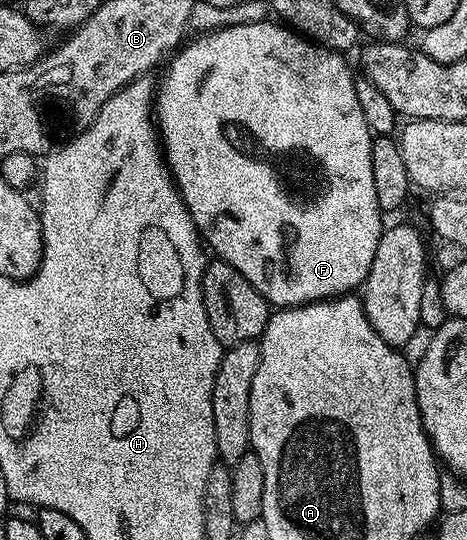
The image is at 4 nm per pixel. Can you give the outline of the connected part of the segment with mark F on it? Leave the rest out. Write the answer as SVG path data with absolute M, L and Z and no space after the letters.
M265 21L265 22L262 22L262 23L239 23L239 24L238 24L238 25L234 25L234 26L233 26L233 27L222 27L222 28L219 28L219 29L212 29L212 30L209 30L209 31L208 31L208 32L207 32L207 33L200 33L200 34L197 34L197 35L200 35L200 36L198 36L198 37L197 37L197 39L196 39L196 40L194 40L194 41L193 41L193 43L188 43L188 42L185 42L185 43L184 43L184 44L183 44L183 46L181 46L181 47L180 47L180 48L179 48L179 50L177 50L177 51L176 51L176 52L175 52L175 54L173 54L173 55L172 55L172 56L171 56L171 59L172 59L172 58L173 58L173 59L172 59L172 64L170 64L170 65L169 65L169 67L168 67L168 72L166 72L166 73L165 73L165 75L164 75L164 80L162 80L162 81L161 81L161 83L160 83L160 87L159 87L159 83L158 83L158 90L157 90L157 91L156 91L156 92L155 92L155 95L154 95L154 119L155 119L155 122L156 122L156 123L157 123L157 124L158 124L158 139L159 139L159 142L160 142L160 143L161 143L161 144L162 144L162 158L163 158L163 160L164 160L164 162L165 162L165 164L166 164L166 166L167 166L167 168L168 168L168 170L169 170L169 171L171 171L171 172L172 172L172 180L174 180L174 182L176 182L176 188L178 188L178 189L179 189L179 190L180 190L180 196L181 196L181 197L182 197L182 201L183 201L183 202L184 202L184 204L185 204L185 205L186 205L186 209L187 209L187 210L188 210L188 212L189 212L189 213L190 213L190 217L191 217L191 218L192 218L192 220L193 220L193 221L194 221L194 225L195 225L195 226L196 226L196 230L197 230L197 231L199 231L199 233L200 233L200 238L201 238L201 240L203 240L203 242L204 242L204 243L205 243L205 244L207 244L207 246L208 246L208 247L209 247L209 248L210 248L210 251L211 251L211 247L210 247L210 246L212 246L212 251L213 251L213 252L212 252L212 251L211 251L211 254L212 254L212 255L213 255L213 256L215 256L215 258L217 258L217 259L225 259L225 261L226 261L226 262L228 262L228 263L229 263L229 264L230 264L230 265L234 265L234 269L238 269L238 273L242 273L242 277L246 277L246 281L250 281L250 285L254 285L254 289L258 289L258 293L262 293L262 297L263 297L263 298L264 298L264 299L266 299L266 300L268 300L268 302L269 302L269 304L271 304L271 306L272 306L272 307L273 307L273 308L276 308L276 309L283 309L283 308L285 308L285 307L302 307L302 306L304 306L304 304L306 304L306 303L319 303L319 302L320 302L320 300L322 300L322 299L330 299L330 298L333 298L333 297L335 297L335 296L337 296L337 295L346 295L346 294L349 294L349 293L352 293L352 292L355 292L355 291L356 291L356 290L357 290L357 288L359 288L359 287L360 287L360 286L361 286L361 284L363 284L363 282L364 282L364 279L365 279L365 278L366 278L366 277L367 277L367 275L368 275L368 274L369 274L369 273L370 273L370 269L371 269L371 268L372 268L372 262L373 262L373 261L374 261L374 249L378 249L378 241L379 241L379 240L380 240L380 236L381 236L381 234L382 234L382 226L381 226L381 227L380 227L380 218L382 218L382 212L381 212L381 209L380 209L380 206L379 206L379 205L378 205L378 195L377 195L377 194L376 194L376 193L374 193L374 169L373 169L373 168L372 168L372 162L371 162L371 161L370 161L370 153L371 153L371 152L372 152L372 141L373 141L373 138L374 138L374 136L373 136L373 134L372 134L372 132L371 132L371 131L369 131L369 130L368 130L368 126L367 126L367 125L366 125L366 117L362 117L362 105L358 105L358 93L357 93L357 92L356 92L356 79L355 79L355 78L354 78L354 74L353 74L353 75L352 75L352 71L351 71L351 69L350 69L350 68L348 68L348 63L347 63L347 61L346 61L346 60L344 60L344 59L347 59L347 58L345 58L345 56L344 56L344 55L343 55L343 54L341 54L341 52L338 52L338 51L330 51L330 50L328 50L328 48L326 48L326 47L321 47L321 46L319 46L319 45L317 45L317 44L315 44L315 43L313 43L313 42L311 42L311 41L309 41L309 40L308 40L308 39L307 39L307 38L305 38L305 36L303 36L303 35L301 35L301 34L299 34L299 33L297 33L297 32L295 32L295 31L293 31L293 30L291 30L291 29L289 29L289 28L288 28L288 27L287 27L287 26L284 26L284 25L281 25L281 24L280 24L280 23L279 23L279 22L276 22L276 21Z

